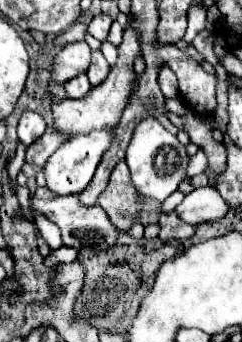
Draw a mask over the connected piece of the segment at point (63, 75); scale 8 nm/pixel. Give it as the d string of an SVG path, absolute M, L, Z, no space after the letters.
M85 40L71 42L61 52L55 54L55 58L49 66L51 80L57 84L63 84L63 82L83 74L89 68L89 62L91 62L91 48L87 46L87 42Z

